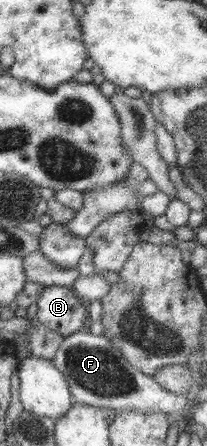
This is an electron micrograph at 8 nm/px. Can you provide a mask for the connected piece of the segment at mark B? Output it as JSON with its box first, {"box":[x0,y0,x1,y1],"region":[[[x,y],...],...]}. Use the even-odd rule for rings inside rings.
{"box":[34,286,88,338],"region":[[[43,286],[41,294],[36,297],[36,307],[38,311],[34,321],[38,321],[42,326],[66,338],[81,330],[88,309],[86,303],[75,294],[70,286]]]}

